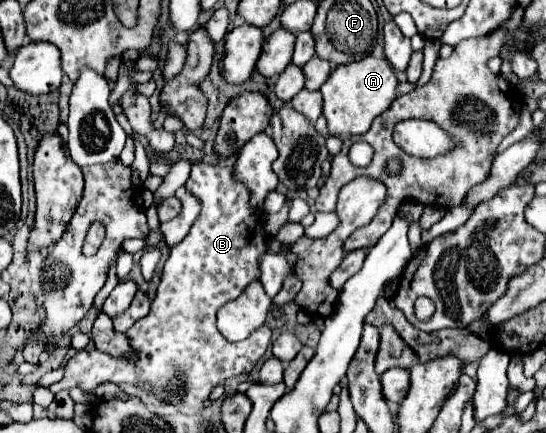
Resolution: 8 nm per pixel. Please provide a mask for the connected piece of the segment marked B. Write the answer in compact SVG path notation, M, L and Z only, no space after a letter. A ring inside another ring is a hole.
M204 163L192 165L192 173L190 173L190 179L186 181L186 187L202 201L202 211L200 211L200 217L194 221L192 229L188 231L188 235L172 247L170 259L164 265L164 273L162 273L162 281L158 285L156 299L150 305L150 313L126 331L130 345L138 353L136 355L138 361L132 363L126 359L102 355L96 349L94 351L86 351L86 349L78 351L74 357L68 359L62 381L48 387L54 395L62 389L72 389L72 387L80 387L82 391L90 393L100 383L128 381L132 385L142 383L142 387L150 387L150 391L154 395L176 405L180 411L200 411L202 413L204 411L202 401L208 399L210 391L216 385L222 385L230 377L242 375L242 371L250 373L254 369L254 365L258 363L258 359L266 353L266 349L272 341L272 329L266 323L262 327L258 327L248 339L238 341L238 343L226 341L216 331L218 307L236 299L244 291L246 283L252 283L260 277L258 257L268 247L266 231L264 231L260 215L258 215L260 211L254 211L250 207L248 189L242 187L240 181L232 179L232 167L214 167L214 165L204 165Z

